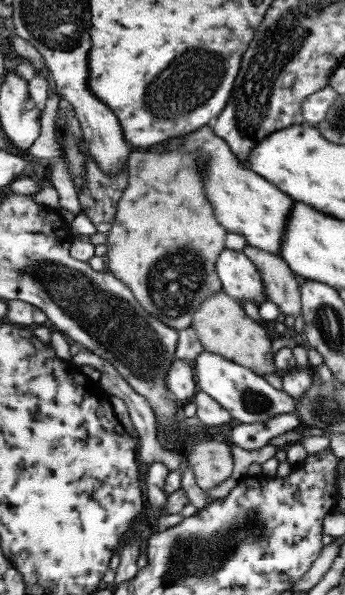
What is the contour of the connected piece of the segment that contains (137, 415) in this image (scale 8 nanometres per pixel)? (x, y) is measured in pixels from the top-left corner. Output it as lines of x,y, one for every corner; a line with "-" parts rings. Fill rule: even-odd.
83,349
75,361
79,361
81,365
83,365
83,363
89,363
91,367
99,369
99,371
101,371
101,375
103,375
103,377
101,377
101,381
99,381
99,383
101,383
101,387
103,387
109,395
115,395
115,397
123,399
123,403
127,405
129,415
131,415
131,421
133,421
133,427
135,427
135,433
139,435
139,441
141,441
139,461
141,461
141,463
149,463
151,467
153,467
153,465
159,465
159,463
165,463
171,471
179,471
179,469
181,469
181,465
183,465
183,461
187,461
187,455
183,457
183,455
179,455
177,451
165,451
165,449
163,449
163,445
159,443
159,437
157,437
157,431
161,431
161,427
159,427
159,421
157,421
155,409
151,407
151,403
147,401
147,397
145,397
145,395
141,395
141,393
137,393
137,389
135,389
135,387
131,387
131,383
129,383
129,381
125,381
125,379
121,377
121,373
119,373
119,371
117,371
117,369
115,369
109,361
105,361
105,357
101,357
101,355
93,353
93,351

